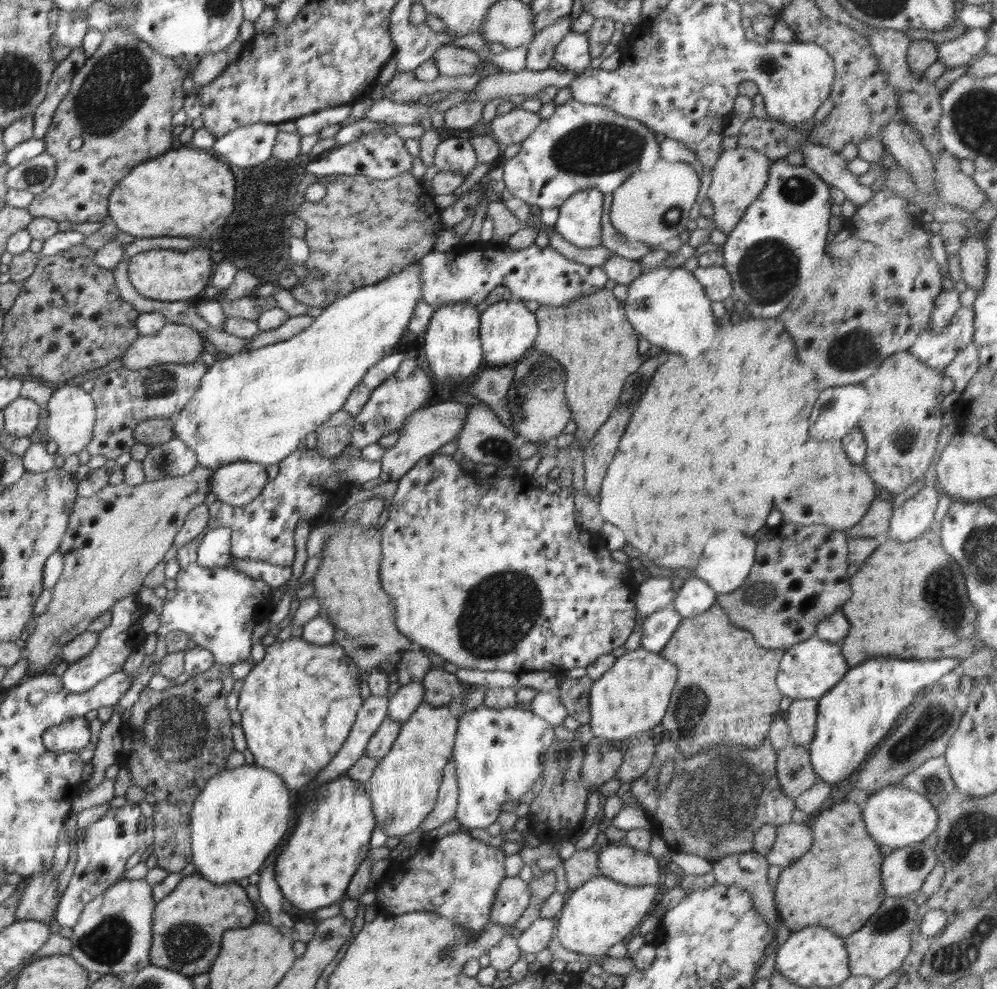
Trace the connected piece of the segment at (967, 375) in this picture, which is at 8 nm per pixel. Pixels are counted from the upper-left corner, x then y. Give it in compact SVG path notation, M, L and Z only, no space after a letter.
M973 341L967 344L964 350L945 368L944 376L950 376L954 380L954 392L961 393L979 369L978 351Z

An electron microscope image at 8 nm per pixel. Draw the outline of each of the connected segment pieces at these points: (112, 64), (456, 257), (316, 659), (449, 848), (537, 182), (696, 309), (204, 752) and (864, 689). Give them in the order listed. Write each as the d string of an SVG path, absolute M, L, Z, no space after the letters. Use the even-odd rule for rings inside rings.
M114 27L103 33L98 50L87 58L82 68L73 76L68 92L53 114L53 122L43 140L45 151L58 164L57 174L50 188L35 195L32 204L28 206L28 212L35 218L50 218L56 222L103 221L110 214L108 200L112 192L130 170L142 162L162 156L170 149L174 129L171 125L172 116L160 114L168 114L168 110L172 110L172 104L176 104L176 112L183 108L180 94L187 85L188 75L176 66L173 58L162 56L148 43L127 33L122 27ZM75 136L83 138L83 145L78 150L72 150L68 145Z
M536 244L520 250L507 248L505 245L501 245L495 250L492 248L478 250L475 246L471 246L469 251L461 254L456 254L456 252L452 252L451 250L445 252L432 250L419 260L419 264L421 265L422 281L421 299L431 304L435 310L443 304L459 302L467 302L476 306L496 286L506 286L513 298L517 300L536 300L540 305L568 306L583 296L590 296L602 290L609 279L601 266L591 267L580 264L570 260L568 257L562 256L562 254L556 252L556 249L550 246L540 248Z
M290 637L266 647L262 661L254 663L244 679L237 705L254 764L279 774L289 790L306 786L334 758L351 731L363 703L360 677L359 666L335 643L316 645L301 637Z
M459 830L443 836L432 846L419 849L414 856L405 858L404 869L398 870L398 874L394 876L388 876L372 892L374 903L388 911L390 916L404 915L408 912L430 912L444 916L454 926L466 929L471 934L470 940L478 938L478 933L490 922L491 908L500 882L507 877L504 868L505 858L500 847L487 846L480 839Z
M573 98L555 107L550 118L540 124L521 142L520 151L502 165L503 180L513 197L518 197L535 210L560 207L575 192L597 188L603 193L615 191L635 170L651 169L660 159L660 147L653 133L635 118L622 116L607 106L584 104Z
M660 266L658 270L640 274L628 285L624 307L632 328L651 345L660 346L672 354L696 352L696 356L700 356L712 344L716 334L716 317L712 313L710 303L711 300L706 296L703 286L696 280L692 271L682 266L676 268Z
M214 663L206 673L195 675L184 684L174 684L159 691L149 687L142 688L138 701L129 710L130 717L121 724L119 763L128 764L133 784L142 786L146 793L149 792L156 798L153 804L153 855L159 859L157 866L165 868L170 873L180 872L190 864L191 808L208 780L225 769L228 756L235 751L230 733L233 723L226 707L226 698L235 684L232 667L231 664ZM215 680L222 683L222 688L216 696L209 696L206 684Z
M880 656L849 668L842 680L819 698L815 735L808 745L809 761L819 780L836 784L858 770L865 762L866 756L874 750L874 746L882 738L886 738L886 734L892 730L898 714L906 709L908 704L912 704L914 698L918 698L928 684L935 685L944 674L958 669L960 662L958 658L940 658L922 662L922 660L896 660L896 658Z

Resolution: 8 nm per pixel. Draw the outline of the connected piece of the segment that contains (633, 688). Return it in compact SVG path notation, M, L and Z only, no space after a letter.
M642 647L616 658L610 670L593 681L590 689L589 724L592 734L626 742L636 732L658 726L668 708L676 674L678 670L673 662Z

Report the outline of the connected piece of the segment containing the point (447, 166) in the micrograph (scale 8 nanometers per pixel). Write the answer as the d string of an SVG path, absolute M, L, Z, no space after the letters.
M449 135L436 147L433 165L438 171L459 172L468 177L478 163L470 140Z

